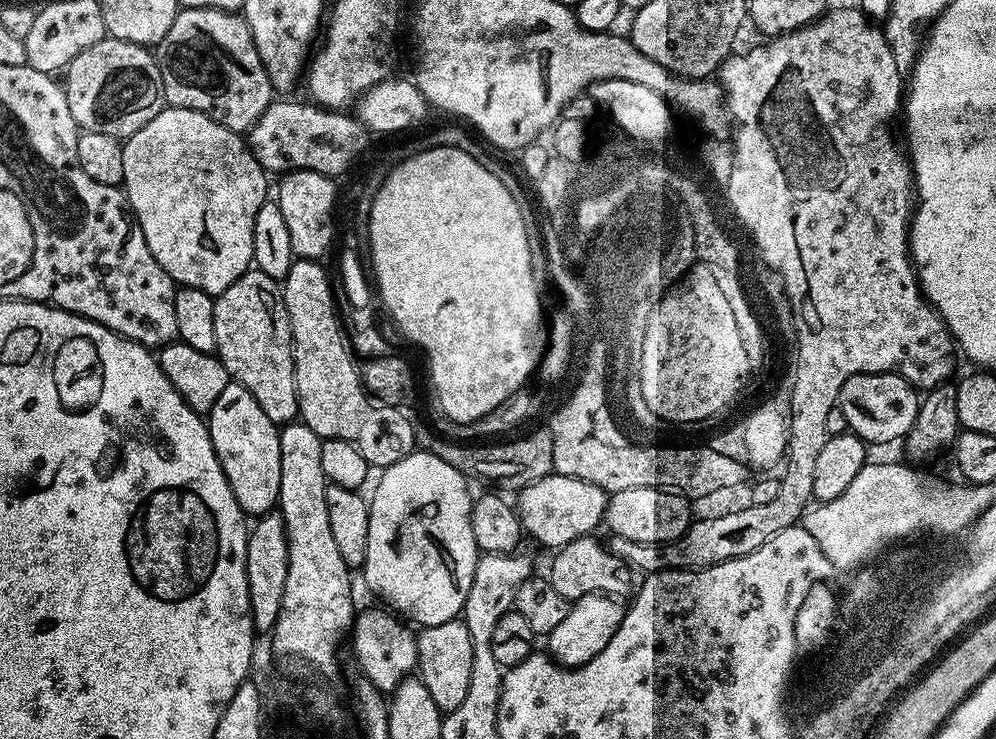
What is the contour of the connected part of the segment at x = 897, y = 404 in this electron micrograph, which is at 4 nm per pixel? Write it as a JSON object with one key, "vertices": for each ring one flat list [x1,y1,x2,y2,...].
{"vertices":[[871,372,850,378,842,386,838,406,846,418,849,429,855,432,865,445,892,444,903,441,914,426,922,403,917,389,893,372]]}

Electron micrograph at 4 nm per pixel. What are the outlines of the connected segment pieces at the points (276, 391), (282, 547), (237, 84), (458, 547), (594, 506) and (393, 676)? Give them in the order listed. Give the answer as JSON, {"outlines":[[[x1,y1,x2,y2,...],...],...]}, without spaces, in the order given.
{"outlines":[[[249,270,242,274,242,278,238,278,238,282,226,286,226,290,222,290,214,299,214,334,215,355,226,366,229,377,235,383,246,386,250,394,254,394,254,399,258,406,262,406,270,422,277,426,293,423,297,419,300,403,296,393,296,367,292,361,292,331,284,305,284,294,278,281,259,270]],[[279,511,264,513,255,521,248,533,246,548,246,582,250,586,250,608,257,633,268,634,278,622,278,610,282,610,282,594,286,594,288,573,288,535,286,522]],[[180,8,170,30,166,30,166,38,155,45,154,55,162,74,165,105,198,110,237,134,247,134,274,99,274,89,266,74,266,66,262,66,262,58,258,58,258,46,254,46,250,26,243,15,235,12]],[[414,450,406,458,383,469,379,476,380,481,370,495,368,505,370,538,366,542,366,562,362,569,369,590,381,600,377,600,381,605,416,626,429,628,457,619,470,594,470,582,474,582,478,559,474,530,470,530,474,496,468,493,469,481,454,470,450,462,442,462,442,458,423,450]],[[555,474,543,476,540,480,533,480,531,484,525,484,519,490,521,491,520,497,514,500,514,507,520,518,521,529,527,535,529,532,538,543,545,544,549,550,566,546,570,542,574,542,574,538,582,538,595,533,597,531,595,528,601,527,609,497,609,493,605,492,603,488,594,486,590,482]],[[383,607,368,608,355,617,350,632,350,641,356,647,356,656,360,659,363,675,368,677,379,692,391,694,405,676,411,676,416,667,416,638,413,629,403,619,397,618]]]}

